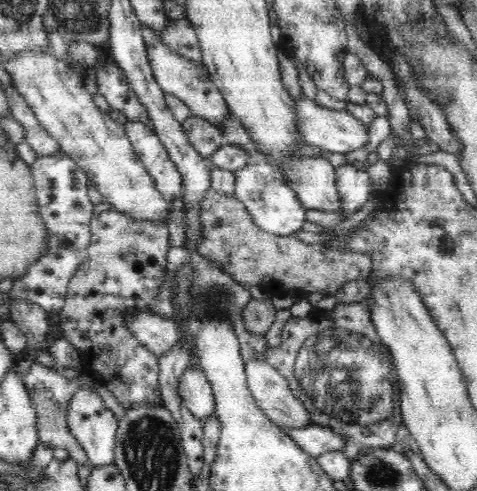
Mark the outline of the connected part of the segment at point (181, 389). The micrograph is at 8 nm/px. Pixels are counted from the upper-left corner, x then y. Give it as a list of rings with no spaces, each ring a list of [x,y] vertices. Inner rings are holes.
[[[188,366],[178,380],[178,393],[184,406],[196,417],[204,420],[215,409],[212,385],[206,375],[196,366]]]

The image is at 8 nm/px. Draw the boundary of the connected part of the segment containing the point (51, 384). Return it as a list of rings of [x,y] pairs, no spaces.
[[[34,362],[29,368],[28,374],[24,379],[24,385],[30,393],[32,404],[36,407],[37,414],[37,429],[39,432],[38,441],[40,444],[50,447],[52,449],[61,448],[66,449],[70,456],[69,459],[74,460],[78,465],[88,464],[88,458],[84,450],[80,447],[80,443],[76,437],[70,432],[68,428],[68,404],[70,398],[74,396],[74,392],[80,387],[97,390],[99,387],[92,382],[91,373],[86,370],[85,375],[81,373],[76,379],[63,376],[55,369],[46,367],[40,362]]]

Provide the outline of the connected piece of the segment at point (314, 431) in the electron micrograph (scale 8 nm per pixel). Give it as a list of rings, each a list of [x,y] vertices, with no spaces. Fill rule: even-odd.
[[[313,424],[304,428],[286,430],[288,435],[298,443],[300,449],[310,457],[318,458],[326,452],[342,451],[346,445],[346,437],[336,433],[332,427]]]

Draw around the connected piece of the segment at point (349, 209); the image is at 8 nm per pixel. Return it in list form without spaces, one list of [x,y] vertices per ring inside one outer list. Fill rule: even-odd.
[[[351,163],[335,167],[336,189],[340,195],[342,206],[338,213],[348,216],[360,210],[371,198],[372,186],[366,170],[361,170]]]

